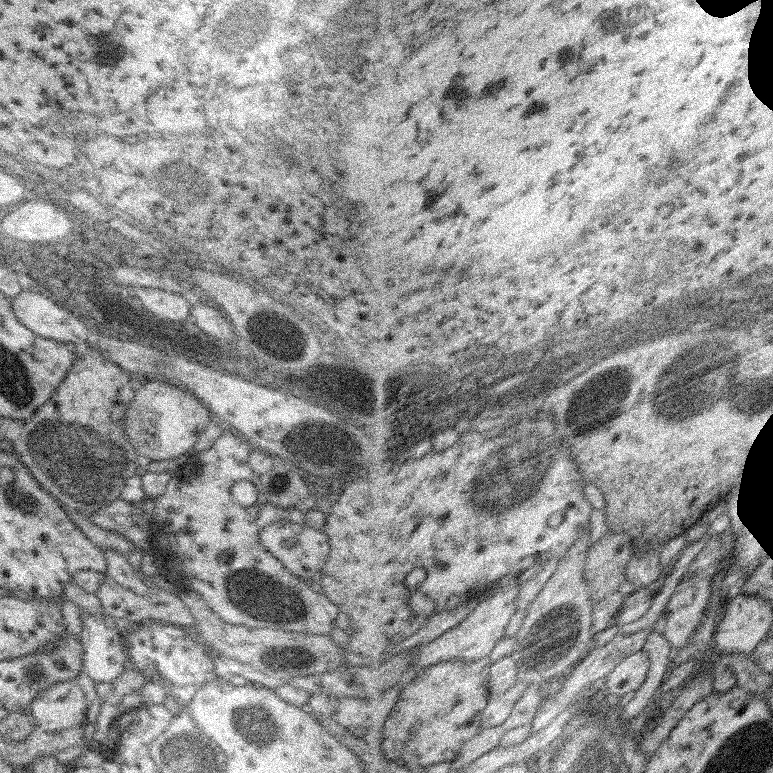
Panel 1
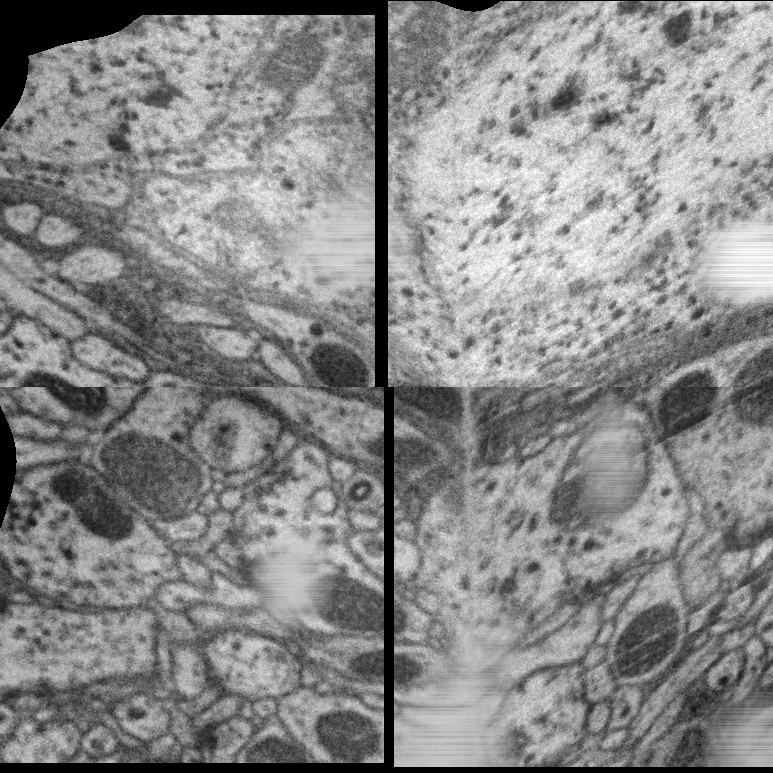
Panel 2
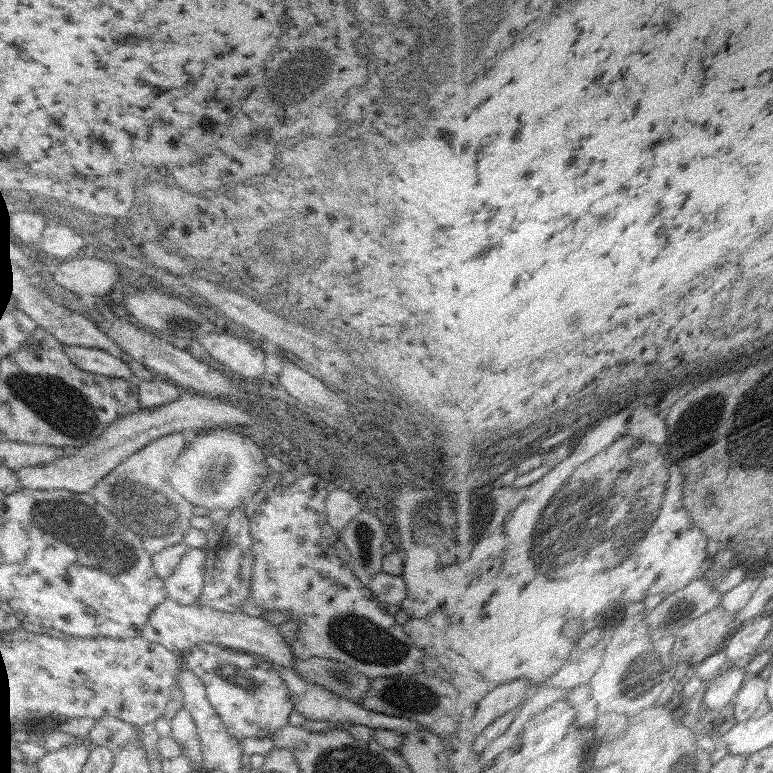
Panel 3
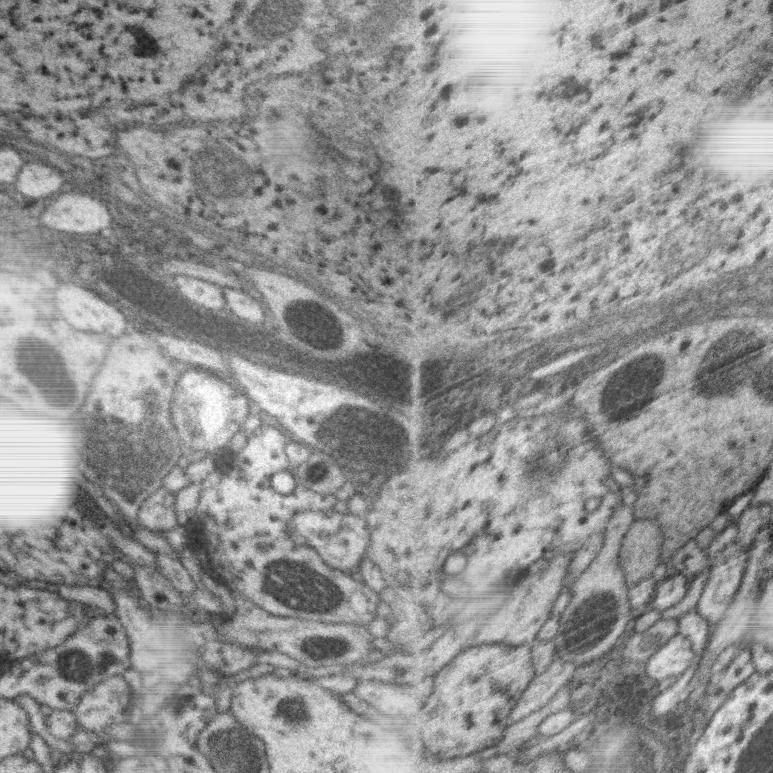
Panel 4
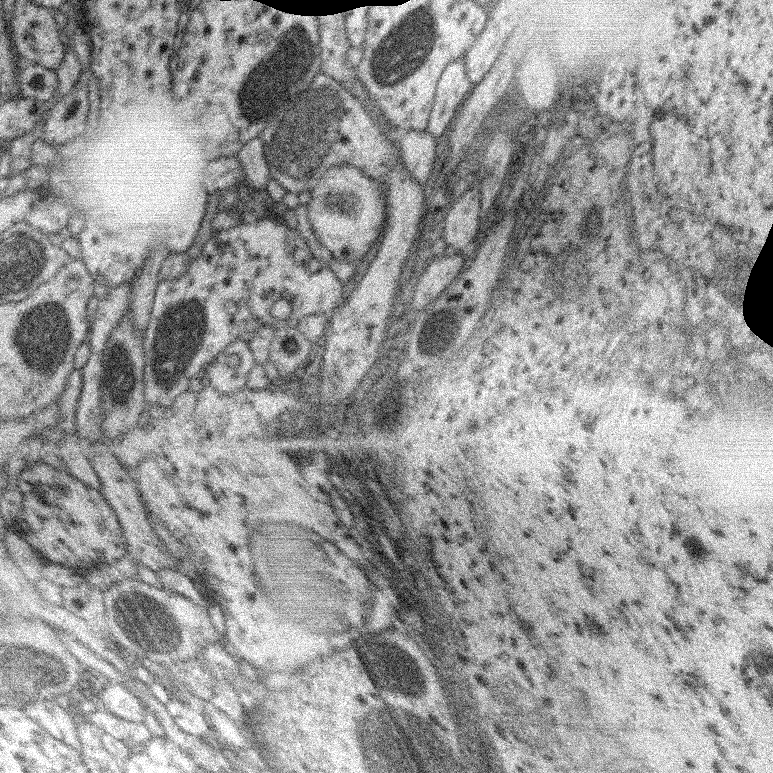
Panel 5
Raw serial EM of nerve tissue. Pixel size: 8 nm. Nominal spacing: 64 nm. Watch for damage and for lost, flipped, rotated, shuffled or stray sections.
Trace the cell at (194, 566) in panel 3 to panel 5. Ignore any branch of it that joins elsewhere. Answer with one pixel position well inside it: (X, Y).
(219, 174)

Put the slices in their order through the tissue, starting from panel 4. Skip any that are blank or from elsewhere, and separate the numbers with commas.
4, 1, 2, 5, 3

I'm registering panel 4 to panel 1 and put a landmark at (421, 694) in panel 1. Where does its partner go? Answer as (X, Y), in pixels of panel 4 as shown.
(462, 681)

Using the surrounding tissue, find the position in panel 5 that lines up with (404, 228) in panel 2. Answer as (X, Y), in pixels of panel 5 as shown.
(565, 384)

